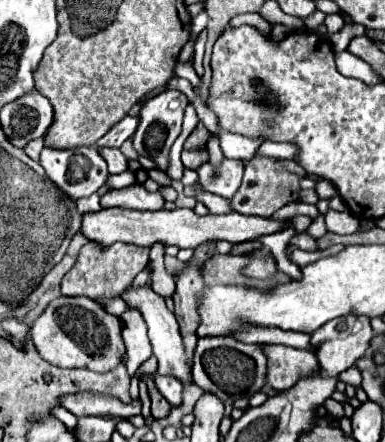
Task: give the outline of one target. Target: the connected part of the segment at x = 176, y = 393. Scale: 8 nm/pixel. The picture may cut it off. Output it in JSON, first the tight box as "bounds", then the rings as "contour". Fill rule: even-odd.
{"bounds":[154,374,182,406],"contour":[[[156,374],[154,376],[154,382],[156,382],[156,388],[160,390],[160,394],[174,406],[178,406],[182,402],[182,382],[176,380],[174,376],[162,376],[162,374]]]}

